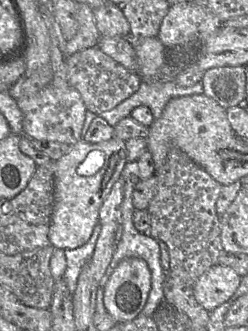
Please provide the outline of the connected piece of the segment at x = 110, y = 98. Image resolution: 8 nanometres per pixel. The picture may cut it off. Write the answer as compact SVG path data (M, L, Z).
M96 46L68 56L66 63L69 85L79 92L86 109L95 114L111 110L129 98L142 81L138 72L129 71Z

